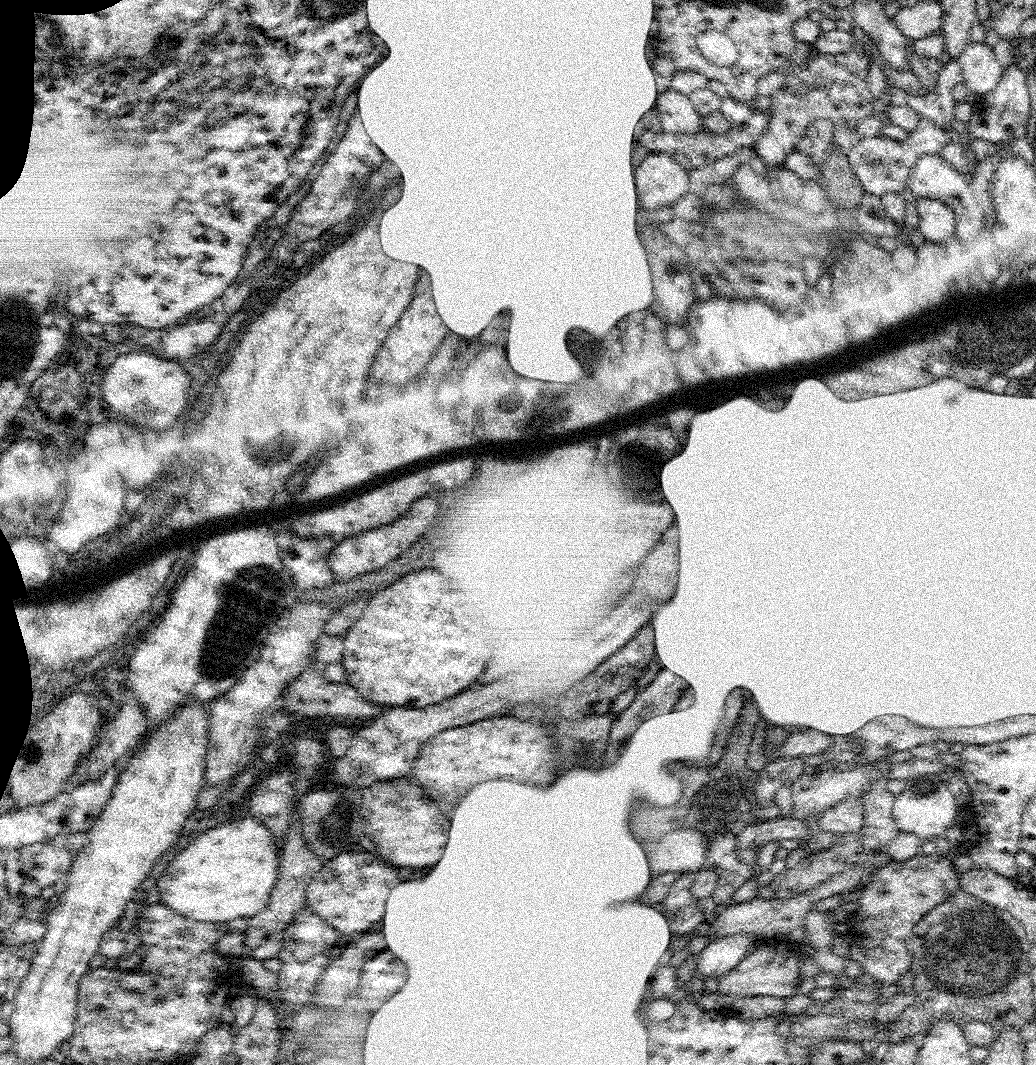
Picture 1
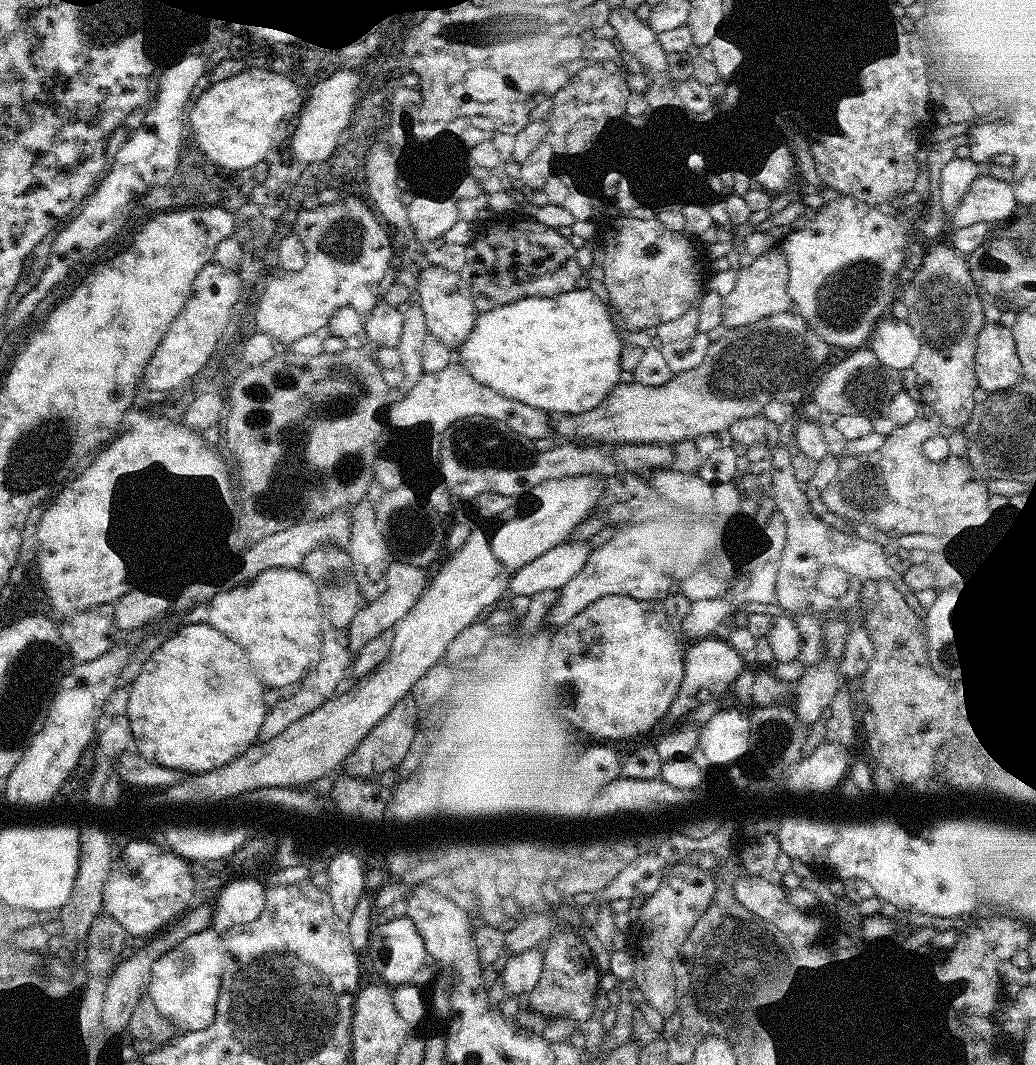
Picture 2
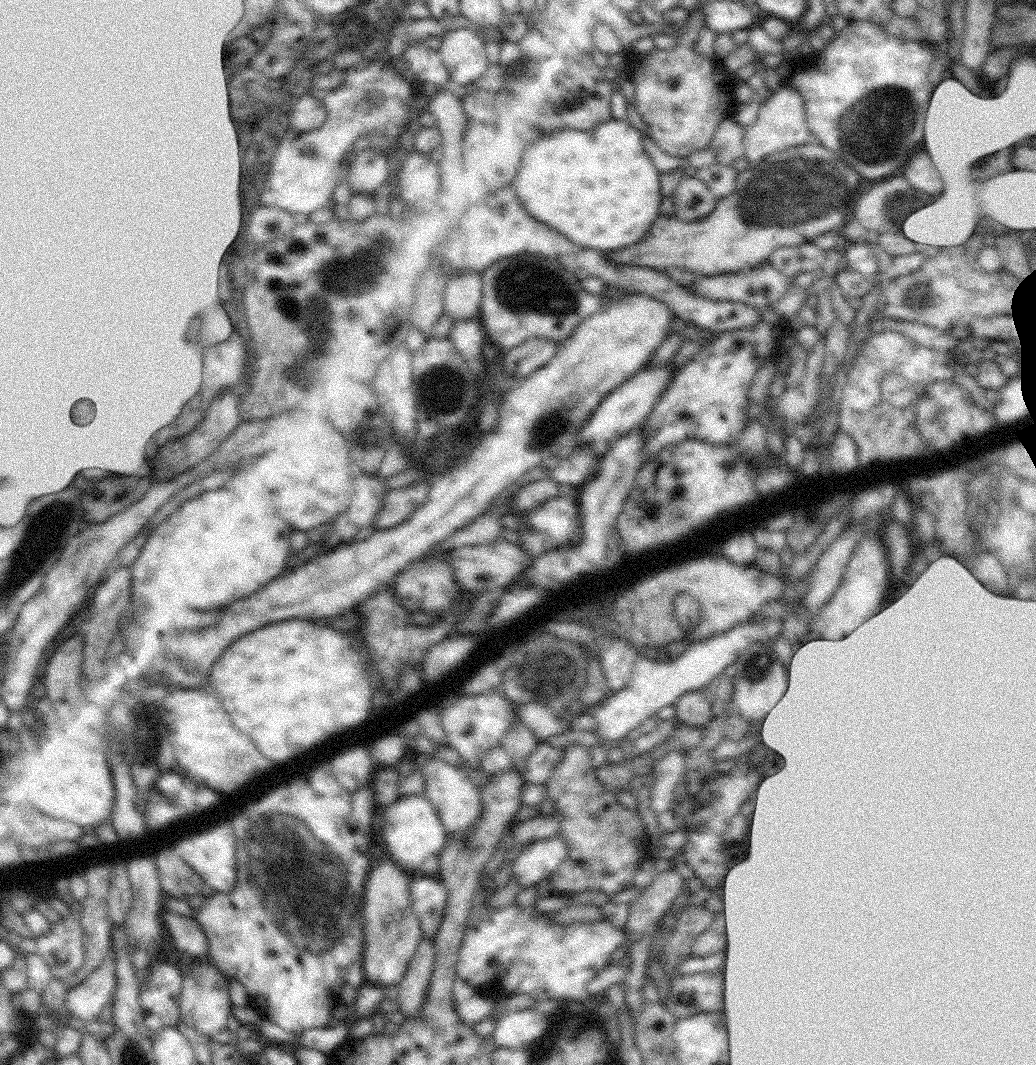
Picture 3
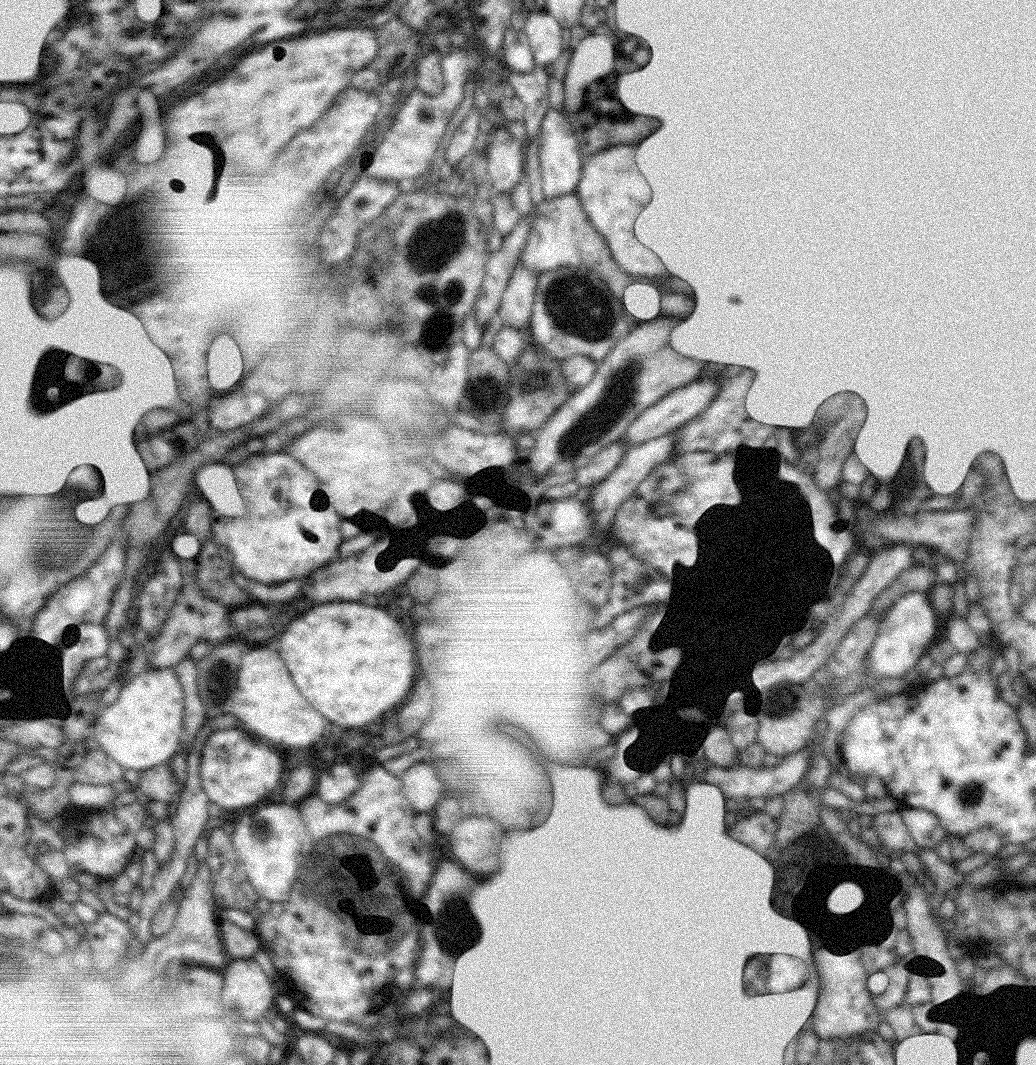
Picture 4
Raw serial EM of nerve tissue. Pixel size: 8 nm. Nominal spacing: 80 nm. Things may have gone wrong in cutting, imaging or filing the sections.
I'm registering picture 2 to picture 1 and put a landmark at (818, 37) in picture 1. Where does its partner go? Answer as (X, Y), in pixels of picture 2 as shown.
(575, 49)

